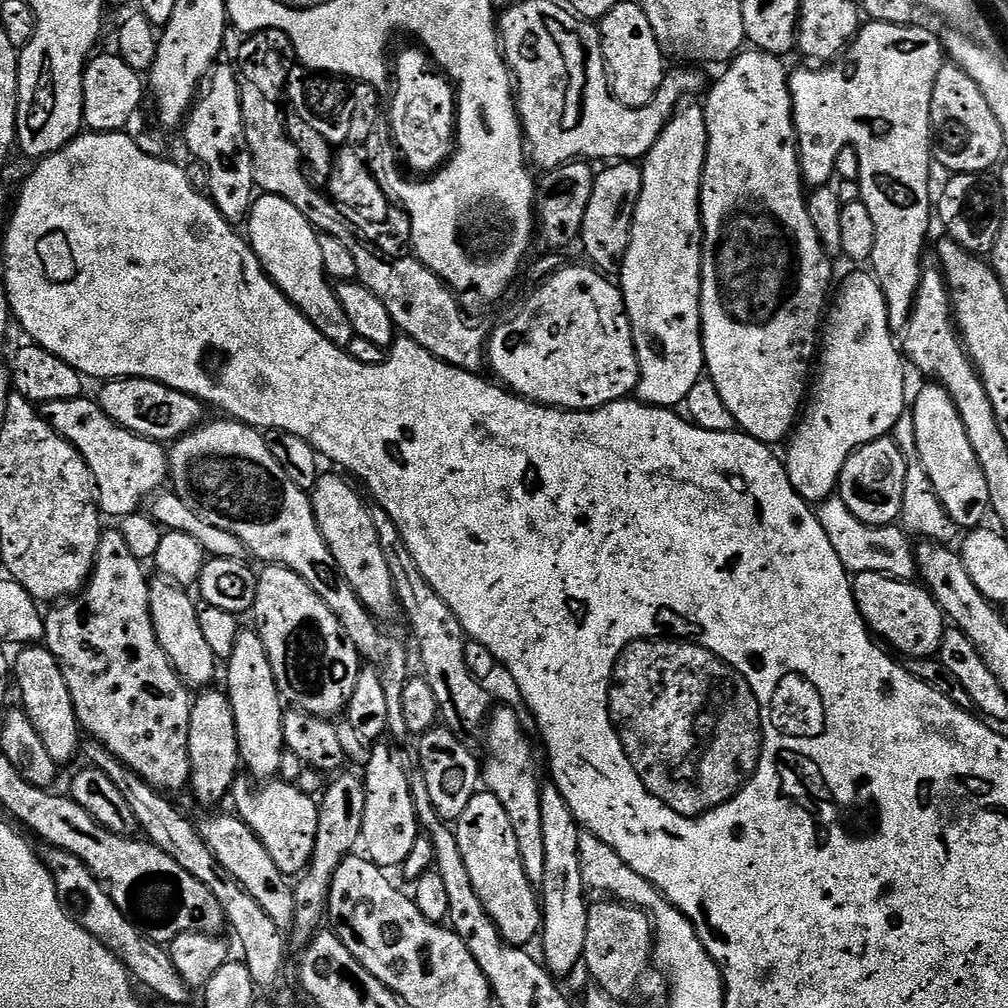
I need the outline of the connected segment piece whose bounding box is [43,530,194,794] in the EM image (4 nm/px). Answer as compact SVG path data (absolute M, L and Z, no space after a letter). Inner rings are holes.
M119 530L105 531L100 538L96 564L92 567L92 574L88 578L88 583L75 596L49 607L52 608L50 610L47 609L44 618L43 643L57 660L62 676L68 683L70 698L73 699L74 710L80 721L81 729L91 739L97 740L102 746L106 746L106 750L110 750L110 754L114 754L114 758L118 758L123 764L130 766L130 770L134 770L134 774L138 774L153 788L164 794L172 794L168 792L176 792L179 788L187 789L192 778L188 739L190 738L190 714L192 713L194 696L188 685L181 680L180 675L174 670L170 658L166 658L162 646L158 646L158 638L154 634L154 626L150 618L150 576L144 573L144 568L145 565L138 558L134 558L134 554L130 554L130 546L126 546L126 538L122 538Z

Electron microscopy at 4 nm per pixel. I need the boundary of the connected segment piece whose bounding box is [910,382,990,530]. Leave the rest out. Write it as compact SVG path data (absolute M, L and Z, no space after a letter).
M928 382L925 385L917 394L916 401L910 404L918 458L945 513L955 522L957 529L979 528L990 516L990 490L986 486L986 474L982 474L982 466L978 466L978 454L974 454L974 446L970 446L970 437L966 434L966 426L962 426L962 414L958 414L954 398L950 398L940 384Z

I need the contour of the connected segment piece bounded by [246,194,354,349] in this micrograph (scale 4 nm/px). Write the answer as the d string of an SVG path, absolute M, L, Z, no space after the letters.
M257 195L252 202L252 215L246 221L247 239L254 254L264 267L264 272L288 296L288 299L312 321L330 342L339 348L347 349L353 338L350 318L346 318L346 310L342 310L342 302L338 302L333 281L322 266L322 246L320 236L310 221L298 210L298 206L290 206L286 198Z

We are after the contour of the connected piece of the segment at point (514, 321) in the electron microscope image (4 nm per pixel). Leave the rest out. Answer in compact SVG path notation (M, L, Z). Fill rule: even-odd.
M562 267L558 269L555 275L549 276L549 278L543 283L539 285L540 288L536 293L533 294L529 300L524 300L520 304L520 309L517 310L513 316L508 316L504 321L501 322L500 325L495 329L494 327L491 329L490 335L488 337L488 350L486 353L486 364L490 369L492 367L491 375L495 377L497 381L501 385L507 386L511 391L515 392L516 395L524 397L525 400L533 400L536 404L547 404L549 408L567 408L570 412L587 412L589 408L601 408L603 404L609 404L610 402L614 402L615 400L623 400L625 398L631 397L633 393L636 391L636 383L638 382L638 378L640 377L640 367L638 366L638 358L636 357L636 343L634 342L634 338L632 337L632 323L628 321L628 312L624 309L624 294L619 290L613 290L613 292L599 292L600 284L595 280L592 276L583 276L582 273L576 272L573 276L568 276L569 269L567 267Z

